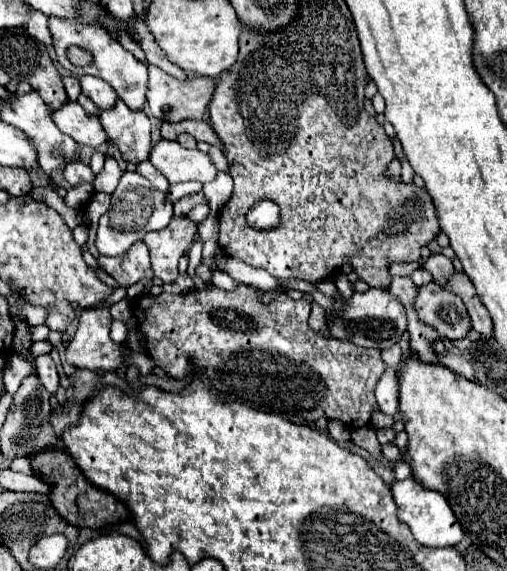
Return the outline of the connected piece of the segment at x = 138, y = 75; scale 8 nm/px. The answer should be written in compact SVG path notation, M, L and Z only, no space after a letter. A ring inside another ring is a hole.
M49 18L49 28L51 28L51 34L53 34L53 46L57 50L57 58L59 58L63 68L67 68L73 76L89 74L89 76L103 78L109 86L113 86L117 96L131 110L143 110L145 88L147 88L147 66L143 62L139 62L131 52L127 52L119 42L115 42L105 28L101 28L99 24L95 26L95 24L83 24L83 22L67 22L67 20L59 20L59 18ZM69 46L79 46L79 48L91 52L93 64L83 66L83 68L73 66L67 58L67 48Z

